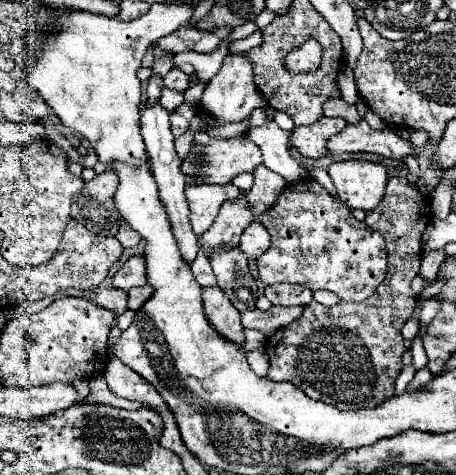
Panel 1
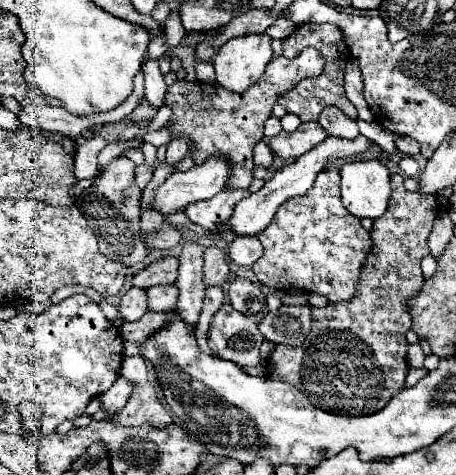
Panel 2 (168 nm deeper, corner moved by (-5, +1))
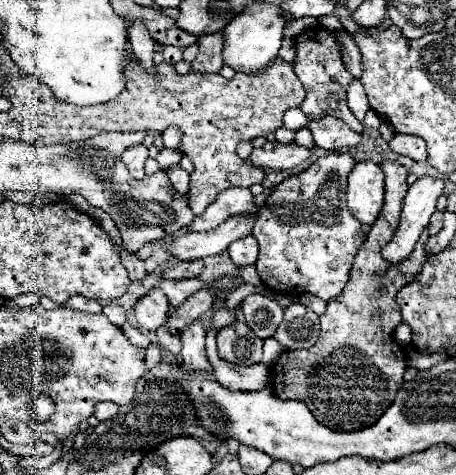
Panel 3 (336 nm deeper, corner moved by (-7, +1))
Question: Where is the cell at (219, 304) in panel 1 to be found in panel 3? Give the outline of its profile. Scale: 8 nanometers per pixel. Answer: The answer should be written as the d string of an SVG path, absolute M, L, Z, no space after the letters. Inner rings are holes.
M232 323L218 331L218 355L236 365L254 365L262 359L262 339L252 335L246 323Z

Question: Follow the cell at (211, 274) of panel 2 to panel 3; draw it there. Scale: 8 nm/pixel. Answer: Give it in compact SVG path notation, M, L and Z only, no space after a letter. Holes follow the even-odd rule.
M202 289L174 311L172 319L168 321L168 331L172 335L180 335L192 321L202 319L210 309L212 309L212 293L208 289Z

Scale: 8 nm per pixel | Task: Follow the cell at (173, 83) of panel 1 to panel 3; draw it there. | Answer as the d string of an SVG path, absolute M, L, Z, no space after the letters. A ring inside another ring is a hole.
M222 33L202 35L198 41L198 57L192 61L192 71L218 73L222 69Z

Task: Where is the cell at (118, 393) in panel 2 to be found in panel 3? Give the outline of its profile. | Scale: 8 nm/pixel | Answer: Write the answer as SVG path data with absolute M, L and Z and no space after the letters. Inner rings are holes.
M104 401L104 403L98 403L98 405L96 405L94 417L100 419L100 421L106 421L106 419L114 417L116 413L118 413L118 405L112 403L112 401Z

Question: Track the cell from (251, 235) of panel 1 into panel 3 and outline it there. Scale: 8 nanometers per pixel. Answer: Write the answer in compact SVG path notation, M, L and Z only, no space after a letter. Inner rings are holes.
M246 235L242 239L236 239L230 247L228 247L228 253L232 257L232 261L240 267L244 265L254 265L256 263L256 239L254 235Z

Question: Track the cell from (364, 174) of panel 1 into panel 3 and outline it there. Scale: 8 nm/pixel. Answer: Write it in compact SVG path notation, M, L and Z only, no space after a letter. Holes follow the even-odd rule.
M358 161L348 177L348 209L366 225L372 225L384 203L384 173L378 163Z

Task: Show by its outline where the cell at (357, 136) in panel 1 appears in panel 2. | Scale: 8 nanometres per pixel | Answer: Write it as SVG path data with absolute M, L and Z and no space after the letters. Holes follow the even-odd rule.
M358 135L356 139L342 139L342 137L326 137L318 147L310 149L306 155L298 157L294 163L278 169L272 179L268 179L264 183L264 187L256 193L252 193L248 199L242 199L236 209L234 209L234 215L230 217L230 221L226 223L226 227L220 227L220 229L234 229L236 235L256 235L260 233L262 229L266 229L266 225L272 221L276 209L280 203L284 203L286 199L290 197L296 197L296 195L304 195L312 185L314 185L314 179L316 175L326 169L328 163L336 161L336 159L342 159L342 157L352 157L352 155L360 155L364 151L368 151L370 147L374 145L372 139L364 137L364 135Z

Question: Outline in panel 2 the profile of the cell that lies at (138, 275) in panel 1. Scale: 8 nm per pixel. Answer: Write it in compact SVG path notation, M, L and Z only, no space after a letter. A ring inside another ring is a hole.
M164 257L160 261L150 263L148 267L140 269L134 277L132 277L132 287L152 287L152 285L166 285L166 283L176 283L176 275L178 275L178 259L176 257Z

